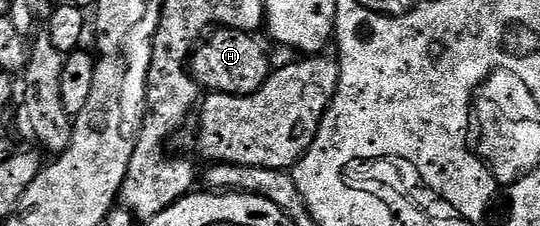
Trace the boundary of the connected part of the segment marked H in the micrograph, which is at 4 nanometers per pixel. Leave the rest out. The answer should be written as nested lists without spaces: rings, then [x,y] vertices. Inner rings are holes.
[[[215,27],[205,39],[193,49],[188,61],[188,71],[199,89],[210,94],[223,92],[229,96],[247,96],[264,86],[264,82],[270,77],[272,63],[270,64],[265,50],[254,41],[255,37],[251,33],[235,28]]]

